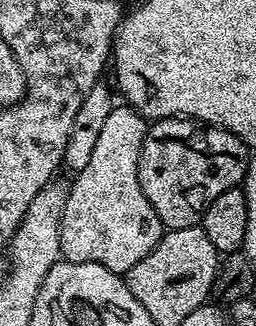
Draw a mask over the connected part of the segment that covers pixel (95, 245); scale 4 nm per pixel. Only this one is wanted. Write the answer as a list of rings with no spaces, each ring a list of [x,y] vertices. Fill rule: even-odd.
[[[117,104],[109,112],[97,144],[93,148],[93,156],[89,156],[89,164],[74,175],[75,183],[70,183],[65,200],[65,212],[61,216],[61,255],[69,262],[92,262],[109,268],[114,274],[126,275],[161,241],[165,227],[157,212],[153,212],[153,204],[141,192],[139,183],[139,157],[143,141],[147,135],[149,122],[142,114],[126,104]]]

